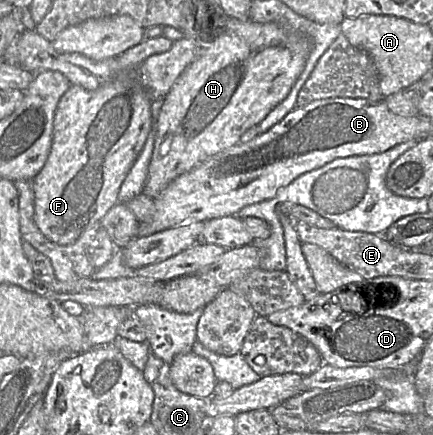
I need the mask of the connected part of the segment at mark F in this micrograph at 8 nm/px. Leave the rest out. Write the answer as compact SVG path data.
M137 73L136 79L112 80L102 84L100 87L92 91L86 90L77 85L70 85L69 89L63 94L59 100L54 115L52 144L49 155L42 169L32 180L32 188L34 192L34 221L38 229L47 239L58 245L70 245L74 243L84 231L90 229L95 224L100 224L100 220L109 209L119 202L118 194L120 187L142 150L151 128L152 100L153 99L150 98L141 84Z

